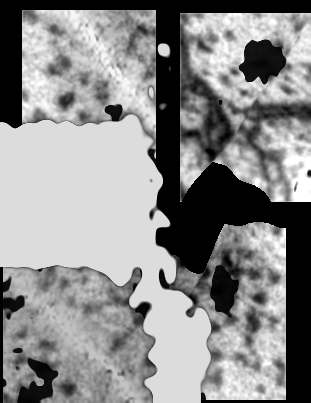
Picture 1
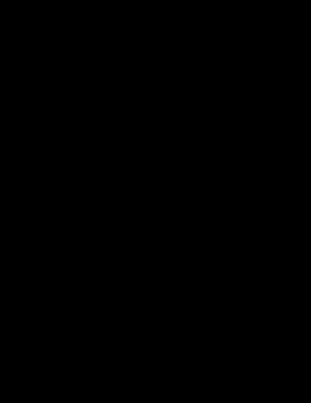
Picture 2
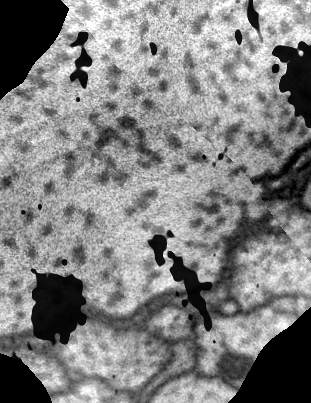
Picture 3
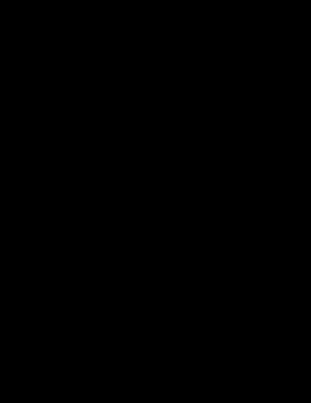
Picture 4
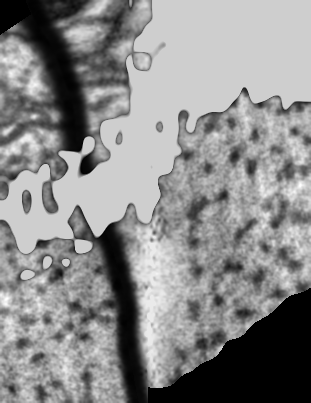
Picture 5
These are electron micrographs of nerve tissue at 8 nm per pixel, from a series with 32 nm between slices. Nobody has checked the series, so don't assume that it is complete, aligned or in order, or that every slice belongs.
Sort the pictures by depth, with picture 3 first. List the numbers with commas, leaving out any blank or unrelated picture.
3, 5, 1

